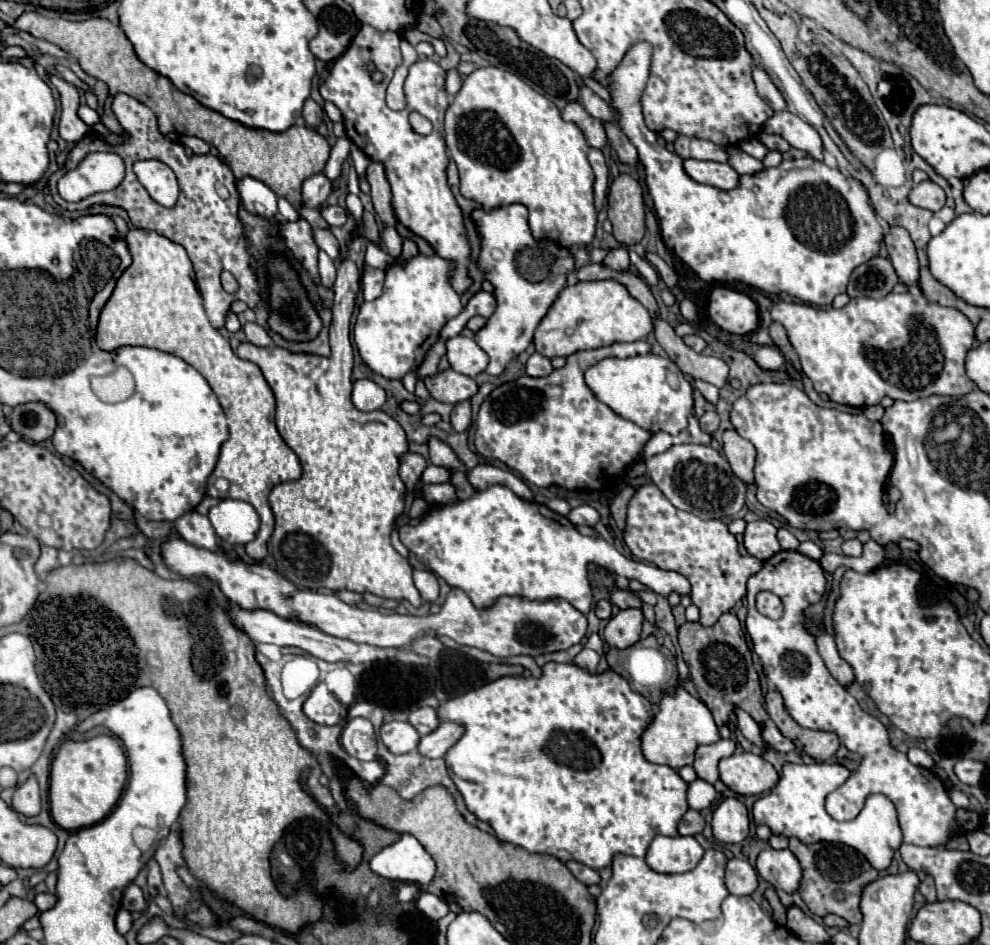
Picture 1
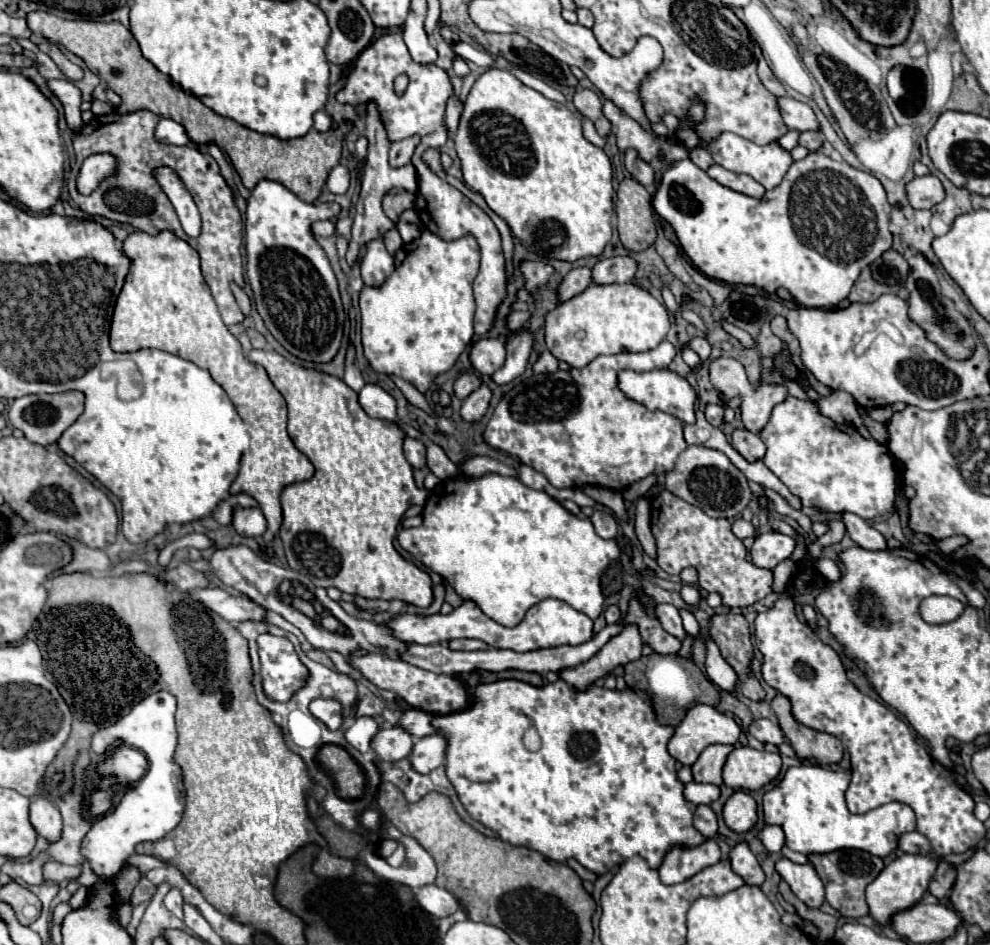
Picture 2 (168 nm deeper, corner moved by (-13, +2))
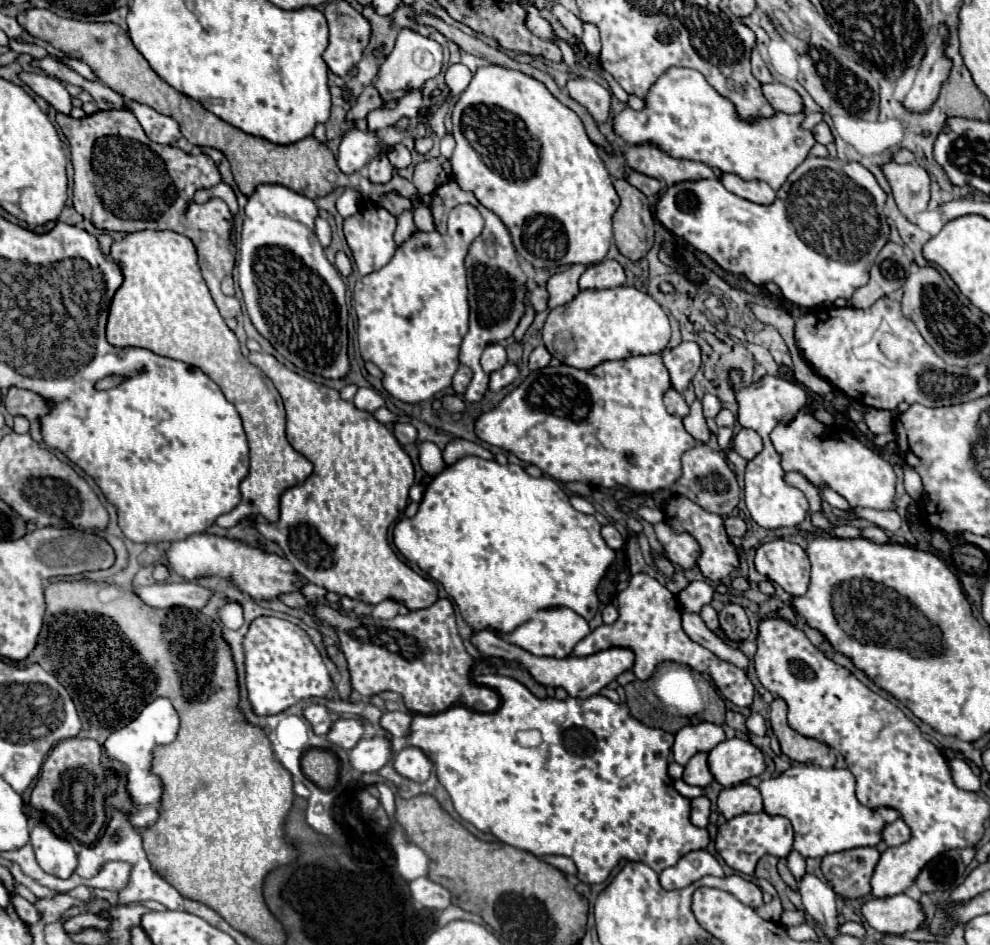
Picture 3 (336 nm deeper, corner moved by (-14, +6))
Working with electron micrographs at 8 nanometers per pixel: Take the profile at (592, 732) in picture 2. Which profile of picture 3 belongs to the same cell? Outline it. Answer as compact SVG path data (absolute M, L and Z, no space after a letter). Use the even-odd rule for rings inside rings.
M478 675L474 677L474 681L478 685L486 685L494 691L498 691L500 695L500 707L494 711L494 713L478 713L478 711L472 711L464 705L454 705L442 713L436 713L436 715L414 715L412 717L412 723L410 723L410 733L406 735L406 745L410 747L418 747L424 751L424 755L434 763L436 767L436 777L438 781L444 785L444 789L448 791L452 803L454 803L454 809L458 811L458 815L472 823L478 831L482 833L492 833L494 837L498 837L502 843L506 845L512 845L516 849L522 849L522 851L528 851L528 853L534 853L536 857L542 857L542 855L564 855L564 857L570 857L576 867L578 867L578 873L576 877L582 881L582 883L602 883L608 879L608 875L612 873L614 867L618 867L618 863L622 859L626 861L642 861L646 863L648 867L652 867L654 871L664 871L666 867L674 865L682 855L690 853L690 851L696 851L696 849L704 849L708 843L710 843L710 837L708 837L708 831L706 829L700 829L700 827L694 827L690 823L690 801L684 799L672 785L672 779L666 771L668 767L668 755L670 755L670 747L674 743L674 737L670 733L664 733L660 729L650 729L650 727L644 727L640 721L636 721L634 717L630 717L628 713L628 707L624 703L612 703L610 699L602 697L602 695L592 695L588 699L574 699L574 697L568 697L564 701L560 699L538 699L534 697L522 683L518 683L516 679L512 677L502 677L502 675ZM518 729L538 729L542 733L542 743L534 749L526 749L526 747L520 747L518 745L518 739L516 739L516 733Z

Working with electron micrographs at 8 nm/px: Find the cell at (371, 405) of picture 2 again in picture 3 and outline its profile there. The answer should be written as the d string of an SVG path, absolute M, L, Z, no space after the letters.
M360 387L358 393L356 393L356 397L354 397L354 405L356 405L358 409L362 409L362 411L372 413L372 411L376 411L378 407L384 405L384 399L382 399L382 397L378 395L378 391L374 391L372 387Z

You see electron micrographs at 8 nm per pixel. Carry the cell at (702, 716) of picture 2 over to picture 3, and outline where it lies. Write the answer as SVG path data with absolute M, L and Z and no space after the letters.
M714 723L686 725L674 737L674 745L672 745L674 761L680 765L686 765L692 755L708 753L724 739L726 735L720 725L714 725Z

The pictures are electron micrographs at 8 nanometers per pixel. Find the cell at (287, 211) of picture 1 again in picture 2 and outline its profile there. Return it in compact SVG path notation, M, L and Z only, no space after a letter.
M323 219L323 221L315 221L315 223L311 225L311 231L313 231L313 235L317 235L317 237L331 237L331 235L335 233L335 225L333 225L331 221Z

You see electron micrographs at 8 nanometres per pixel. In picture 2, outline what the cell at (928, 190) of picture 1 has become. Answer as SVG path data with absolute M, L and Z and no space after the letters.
M935 175L915 177L907 183L907 197L915 209L931 209L943 201L943 185Z

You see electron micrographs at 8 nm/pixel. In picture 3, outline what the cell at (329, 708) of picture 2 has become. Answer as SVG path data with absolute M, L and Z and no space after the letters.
M308 705L302 711L302 717L310 723L312 731L316 735L326 735L328 729L332 727L332 715L324 705Z

